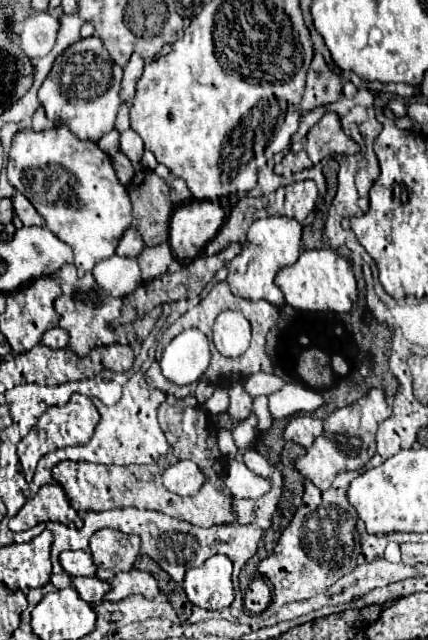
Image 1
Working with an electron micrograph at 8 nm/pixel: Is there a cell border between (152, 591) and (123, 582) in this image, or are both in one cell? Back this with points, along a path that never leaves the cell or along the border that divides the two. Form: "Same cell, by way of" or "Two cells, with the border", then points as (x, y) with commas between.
Same cell, by way of (147, 582)

